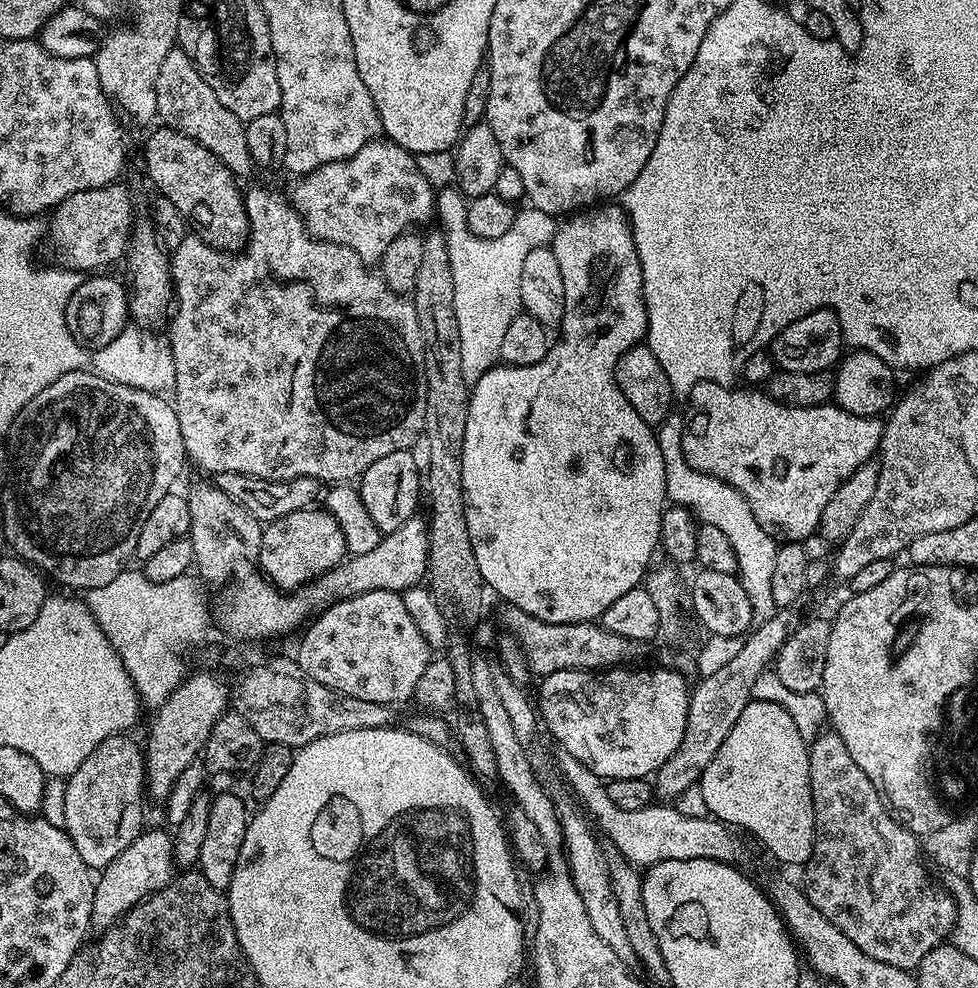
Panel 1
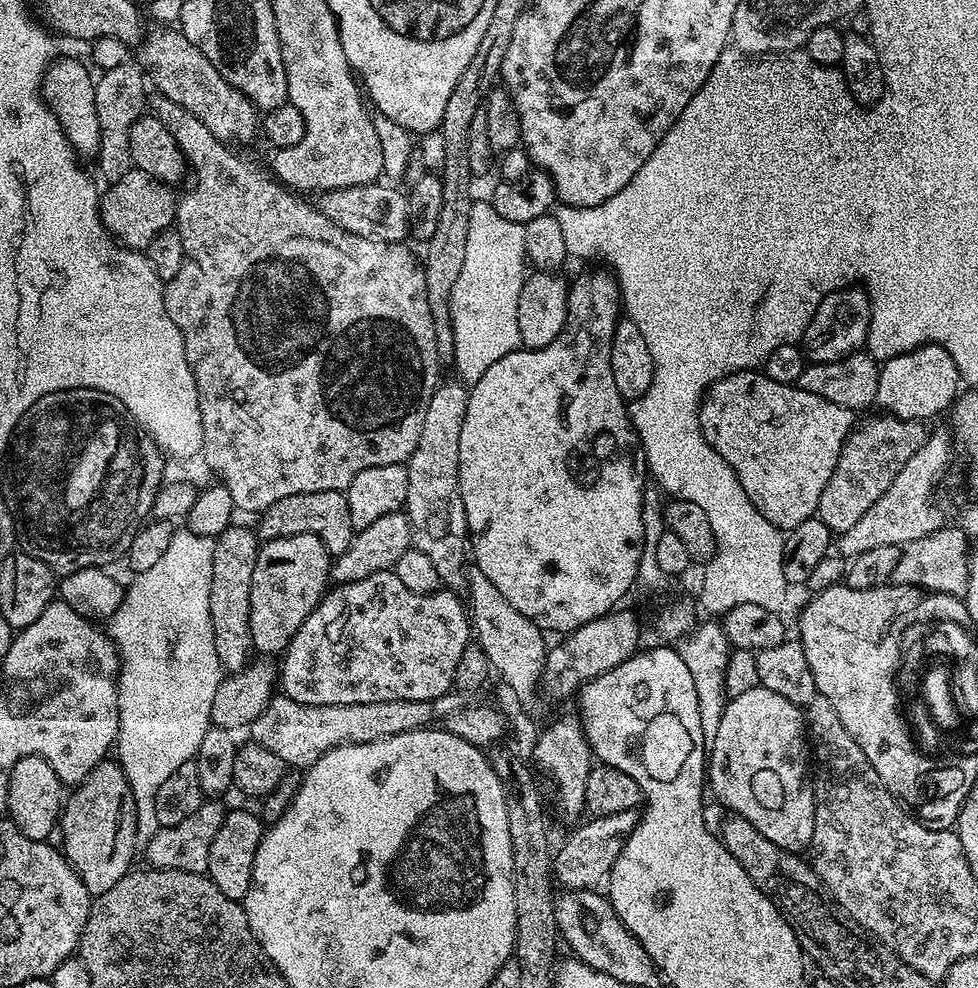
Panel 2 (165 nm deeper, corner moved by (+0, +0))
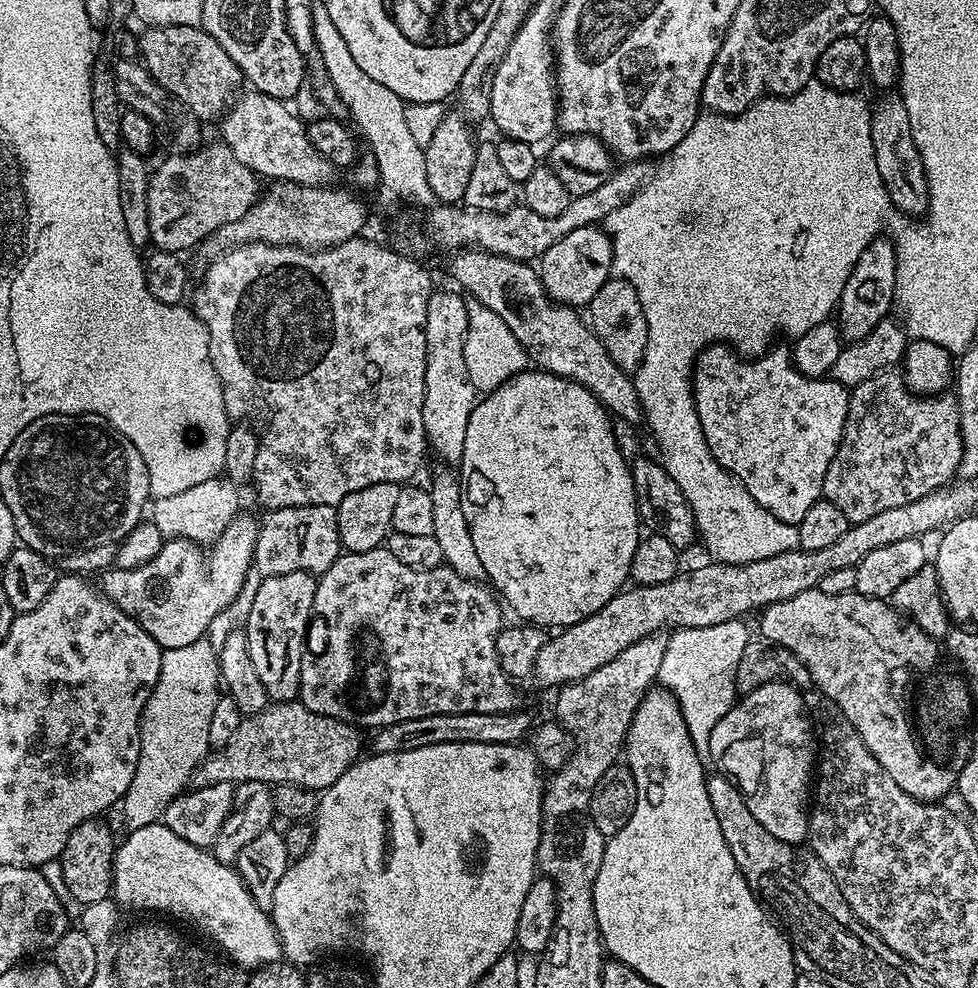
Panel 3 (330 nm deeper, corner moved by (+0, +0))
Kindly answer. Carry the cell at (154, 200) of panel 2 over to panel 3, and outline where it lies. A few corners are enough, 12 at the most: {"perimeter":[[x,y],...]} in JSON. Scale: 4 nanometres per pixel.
{"perimeter":[[223,142],[148,177],[150,241],[183,253],[262,192]]}

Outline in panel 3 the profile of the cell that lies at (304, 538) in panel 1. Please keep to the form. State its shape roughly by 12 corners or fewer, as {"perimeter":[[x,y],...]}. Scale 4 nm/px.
{"perimeter":[[265,576],[248,608],[269,701],[300,694],[317,577]]}

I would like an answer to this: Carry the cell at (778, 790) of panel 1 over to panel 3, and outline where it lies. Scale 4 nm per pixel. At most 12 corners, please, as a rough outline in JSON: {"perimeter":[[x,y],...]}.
{"perimeter":[[784,678],[737,699],[708,756],[750,814],[808,839],[818,736]]}

